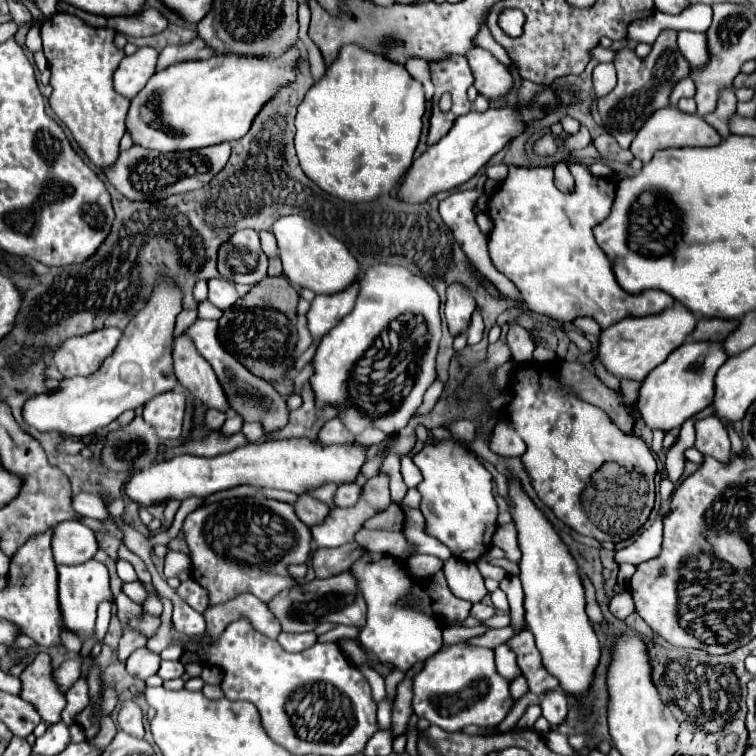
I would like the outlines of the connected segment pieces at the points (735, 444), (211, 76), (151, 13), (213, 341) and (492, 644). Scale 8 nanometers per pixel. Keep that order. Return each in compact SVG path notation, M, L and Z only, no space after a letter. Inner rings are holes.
M728 423L727 425L726 429L731 441L731 452L736 455L744 454L741 436L735 432L732 423Z
M292 44L278 58L218 54L208 60L188 60L172 64L156 72L142 88L142 92L132 100L126 118L126 128L130 130L134 142L140 142L140 146L148 146L160 152L194 150L230 140L240 140L250 130L256 114L264 108L264 102L268 102L280 88L296 80L298 62L300 62L300 50L298 44Z
M58 2L58 12L72 12L92 26L110 26L116 32L128 36L152 36L160 34L166 28L166 18L156 8L144 8L140 14L132 16L98 16L84 10L78 10L66 2Z
M196 320L190 328L188 328L188 334L192 336L194 344L196 344L196 350L210 362L210 366L214 368L218 380L220 380L220 386L228 398L228 406L230 410L234 410L238 416L242 416L244 422L260 422L262 424L262 430L266 434L272 434L280 428L284 428L288 424L288 406L286 406L286 398L280 396L274 386L258 376L254 376L250 370L246 370L244 366L240 366L240 362L228 354L224 350L224 346L220 344L218 340L218 322L216 320Z
M508 625L506 628L488 630L488 632L484 632L482 636L470 638L466 644L468 644L468 646L482 646L482 648L496 648L496 646L508 642L512 636L514 636L514 629L511 625Z

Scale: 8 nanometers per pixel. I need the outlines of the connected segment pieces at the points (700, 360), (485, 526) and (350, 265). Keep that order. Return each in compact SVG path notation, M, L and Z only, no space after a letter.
M690 340L676 348L660 366L656 366L640 388L638 412L652 430L672 430L680 428L688 418L704 410L714 400L714 376L718 368L726 362L726 350L722 342Z
M456 420L446 428L452 432L452 440L422 446L412 456L424 476L418 484L418 492L422 494L420 510L426 520L424 532L448 546L452 556L462 558L464 562L476 562L490 548L496 532L498 504L492 494L492 476L468 448L468 442L476 438L476 422Z
M300 214L280 216L274 222L272 232L278 240L284 276L290 280L290 284L310 288L316 294L336 294L356 280L360 272L356 258L348 254L346 246L340 240L336 240L332 234L328 234L328 230L316 226L308 218Z

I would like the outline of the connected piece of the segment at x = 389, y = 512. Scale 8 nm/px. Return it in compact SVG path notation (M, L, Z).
M392 502L386 511L368 519L363 524L363 528L371 530L401 531L402 523L402 511L397 503Z

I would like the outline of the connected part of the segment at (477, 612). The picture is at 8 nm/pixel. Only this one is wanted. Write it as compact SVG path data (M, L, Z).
M478 602L478 604L474 604L474 606L472 606L470 616L478 618L478 620L486 620L486 618L494 616L494 608L492 608L492 606L486 606L486 604L482 604L482 602Z

